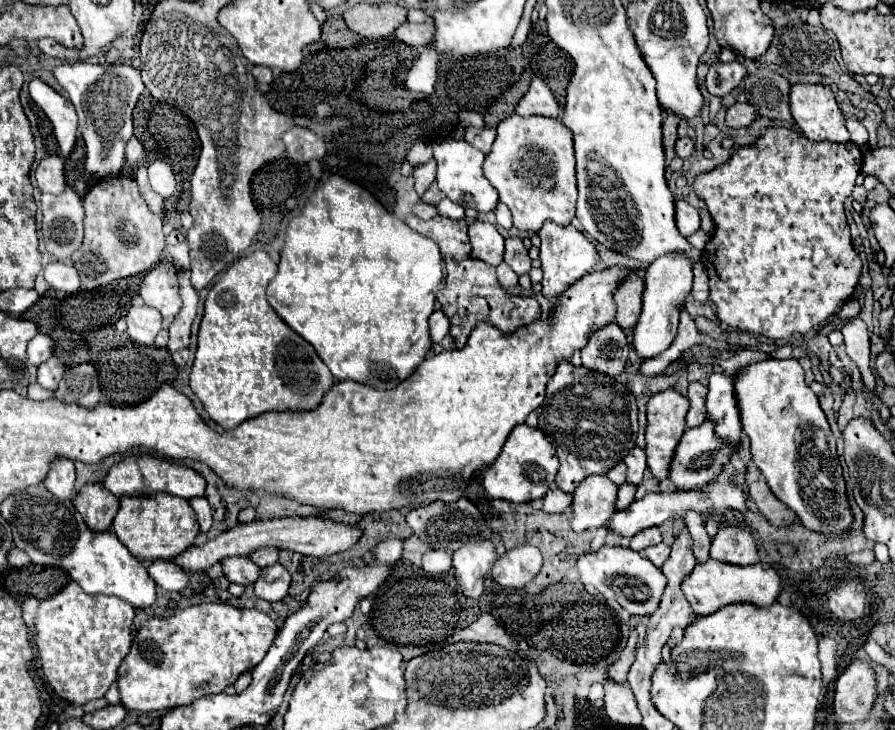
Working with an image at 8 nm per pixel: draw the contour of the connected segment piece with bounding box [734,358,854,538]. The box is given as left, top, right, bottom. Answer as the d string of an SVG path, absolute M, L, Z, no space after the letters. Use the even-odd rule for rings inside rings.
M790 358L790 360L756 362L734 378L734 386L738 394L740 420L752 442L750 448L752 460L764 474L772 494L782 504L792 508L802 526L806 526L808 530L818 532L826 538L848 534L854 524L854 514L846 496L846 482L836 454L836 440L830 432L826 414L822 412L816 394L804 382L804 370L798 360Z

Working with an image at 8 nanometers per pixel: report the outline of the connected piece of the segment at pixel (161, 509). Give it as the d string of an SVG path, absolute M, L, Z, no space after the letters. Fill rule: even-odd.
M170 494L156 496L140 496L140 498L124 498L120 500L120 510L114 518L112 530L118 540L130 550L130 554L138 560L170 560L182 554L188 546L194 544L198 536L196 514L190 504L182 498L174 498Z

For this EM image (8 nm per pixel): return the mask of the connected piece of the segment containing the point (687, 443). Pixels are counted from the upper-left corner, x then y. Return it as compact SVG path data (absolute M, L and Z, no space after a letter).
M708 418L704 424L696 428L688 428L680 440L680 448L676 448L676 460L672 460L672 476L670 480L676 484L680 490L696 490L706 484L712 484L724 470L724 464L728 464L732 456L732 446L722 440L716 430L712 420Z

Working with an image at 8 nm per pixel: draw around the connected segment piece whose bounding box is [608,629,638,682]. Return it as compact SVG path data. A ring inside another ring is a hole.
M632 629L628 639L628 646L626 646L624 652L620 654L620 658L618 658L618 660L608 668L608 678L616 680L616 682L626 682L626 674L628 674L628 668L632 666L637 642L638 635L635 629Z

